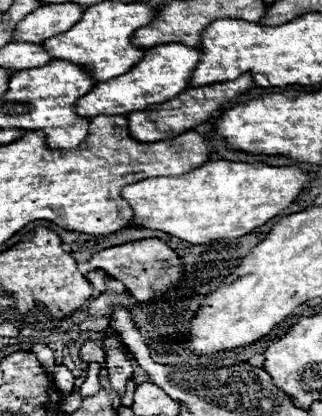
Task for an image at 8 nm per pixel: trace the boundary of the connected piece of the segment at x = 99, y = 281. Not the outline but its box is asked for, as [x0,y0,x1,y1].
[86,271,106,293]

